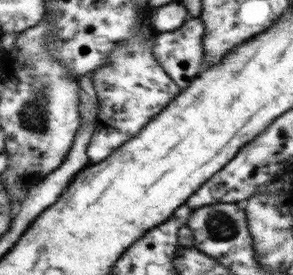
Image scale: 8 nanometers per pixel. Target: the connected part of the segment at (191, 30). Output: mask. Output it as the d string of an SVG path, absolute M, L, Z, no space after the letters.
M190 17L175 32L157 32L157 35L151 36L152 39L148 38L148 41L150 41L152 55L162 65L162 69L168 73L168 77L176 82L181 91L184 91L192 83L192 80L196 79L206 67L204 62L204 47L202 47L204 21L199 17Z

